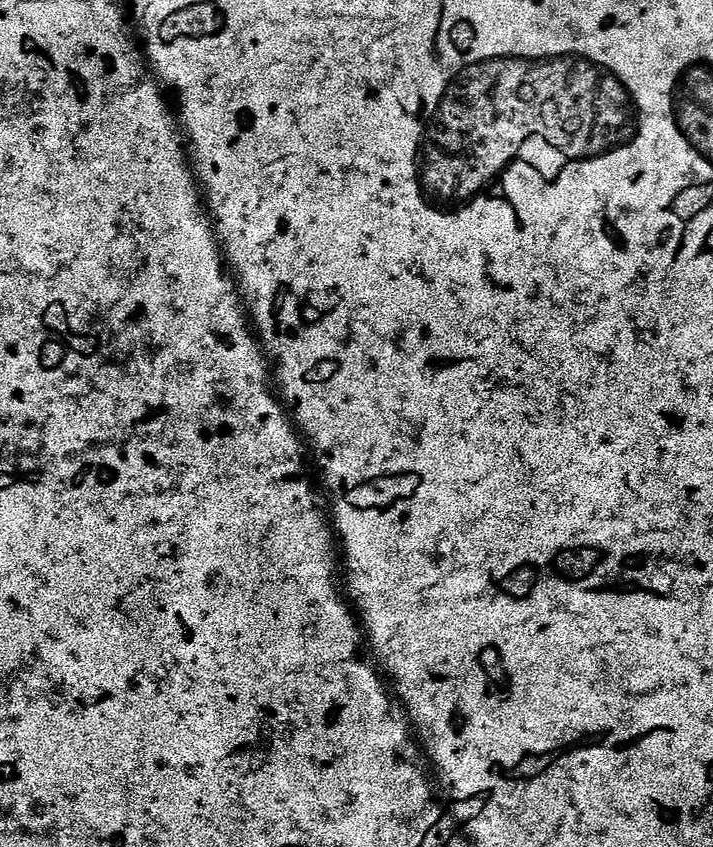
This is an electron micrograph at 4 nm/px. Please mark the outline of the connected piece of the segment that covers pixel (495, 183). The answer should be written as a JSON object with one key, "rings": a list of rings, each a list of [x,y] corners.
{"rings":[[[504,52],[504,56],[484,56],[484,60],[460,64],[448,76],[436,108],[420,116],[420,140],[416,140],[416,156],[412,156],[416,196],[404,196],[404,200],[424,204],[428,212],[436,212],[436,220],[440,216],[460,216],[480,200],[504,200],[504,232],[508,228],[524,232],[520,204],[512,204],[512,196],[508,196],[512,168],[536,176],[544,188],[556,188],[568,168],[608,160],[608,156],[632,148],[636,140],[640,140],[640,104],[636,104],[636,92],[624,84],[624,76],[616,68],[608,68],[608,64],[600,64],[600,60],[584,56],[584,52],[552,52],[552,56]]]}

